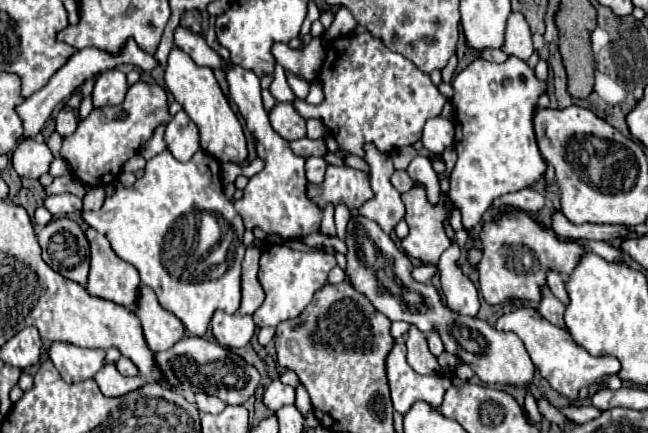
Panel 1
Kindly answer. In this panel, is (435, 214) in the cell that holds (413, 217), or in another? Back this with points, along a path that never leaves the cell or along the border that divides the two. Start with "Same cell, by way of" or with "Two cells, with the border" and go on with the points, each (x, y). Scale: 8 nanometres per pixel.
Same cell, by way of (427, 217)

